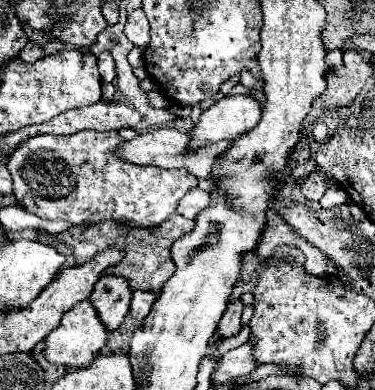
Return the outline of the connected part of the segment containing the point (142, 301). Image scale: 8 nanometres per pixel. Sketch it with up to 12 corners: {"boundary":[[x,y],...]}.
{"boundary":[[133,291],[129,315],[145,319],[157,295]]}

